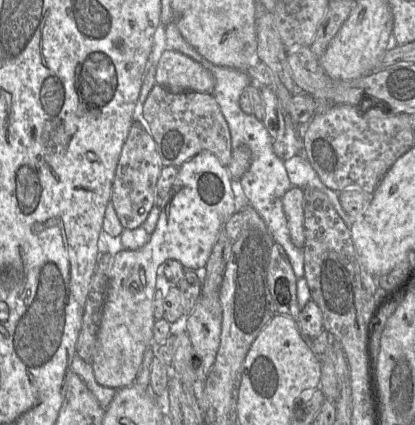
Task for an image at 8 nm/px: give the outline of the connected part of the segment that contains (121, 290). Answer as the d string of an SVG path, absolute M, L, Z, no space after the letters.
M203 151L183 163L161 208L155 230L148 242L137 250L122 250L112 258L105 300L101 311L95 349L91 360L95 380L101 386L121 389L135 383L144 353L153 344L153 299L156 292L158 267L168 260L179 261L186 270L202 271L211 255L220 230L235 214L234 194L227 167L208 151Z

